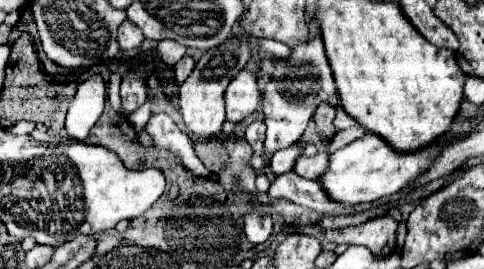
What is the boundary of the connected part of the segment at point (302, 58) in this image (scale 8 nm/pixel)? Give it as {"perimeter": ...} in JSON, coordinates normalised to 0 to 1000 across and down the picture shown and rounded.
{"perimeter":[[[661,115],[649,123],[645,145],[603,175],[603,197],[595,219],[570,219],[562,271],[550,286],[545,361],[541,361],[541,413],[545,413],[545,457],[550,457],[550,517],[545,517],[545,569],[529,569],[517,599],[525,628],[541,628],[570,561],[591,554],[607,539],[624,494],[632,487],[636,450],[645,442],[657,383],[698,390],[698,346],[694,309],[686,286],[686,257],[669,190],[669,160],[661,138]]]}

